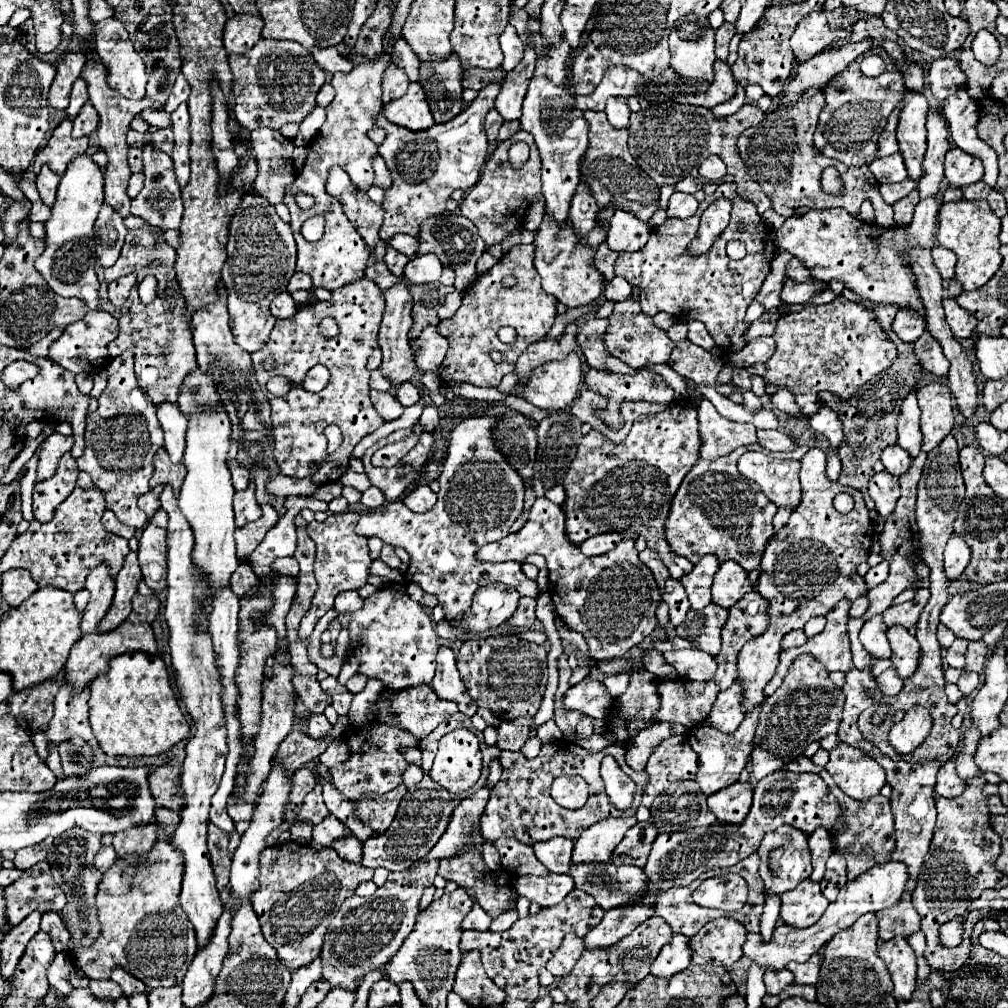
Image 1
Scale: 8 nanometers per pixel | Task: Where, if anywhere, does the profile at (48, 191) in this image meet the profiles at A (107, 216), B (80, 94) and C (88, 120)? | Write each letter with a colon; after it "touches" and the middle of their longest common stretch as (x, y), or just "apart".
A: apart
B: apart
C: apart

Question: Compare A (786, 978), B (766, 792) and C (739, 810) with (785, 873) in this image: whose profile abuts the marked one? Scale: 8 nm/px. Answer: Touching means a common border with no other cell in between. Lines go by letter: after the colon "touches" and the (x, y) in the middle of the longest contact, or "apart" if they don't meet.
A: apart
B: touches (781, 825)
C: apart

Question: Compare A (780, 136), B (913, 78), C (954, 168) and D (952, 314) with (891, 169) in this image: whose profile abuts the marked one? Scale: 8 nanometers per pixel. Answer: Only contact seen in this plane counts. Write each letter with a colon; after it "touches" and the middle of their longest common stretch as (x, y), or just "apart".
A: touches (873, 175)
B: apart
C: apart
D: apart

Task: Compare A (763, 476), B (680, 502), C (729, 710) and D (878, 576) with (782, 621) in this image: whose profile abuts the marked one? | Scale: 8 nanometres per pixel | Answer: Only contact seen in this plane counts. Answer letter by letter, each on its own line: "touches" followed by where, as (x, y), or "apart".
A: touches (800, 486)
B: touches (763, 551)
C: touches (741, 696)
D: touches (865, 583)

